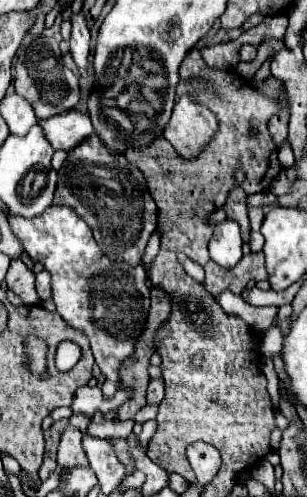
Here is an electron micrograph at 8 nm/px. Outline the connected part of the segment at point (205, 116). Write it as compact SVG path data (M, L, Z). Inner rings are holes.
M182 96L172 112L170 124L164 130L164 138L174 146L182 158L196 158L204 144L218 132L218 118L208 108Z

